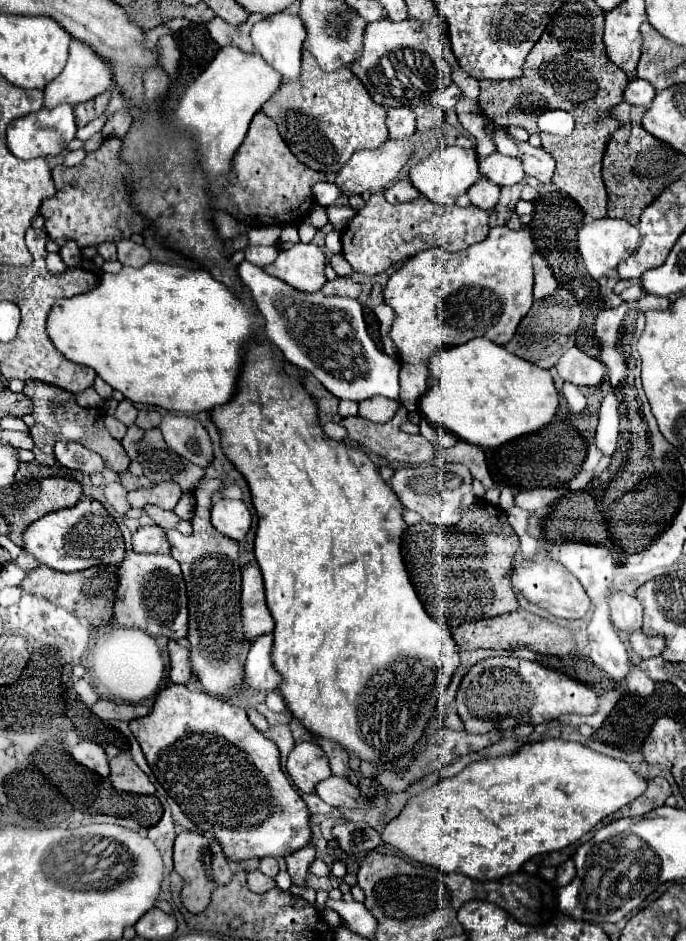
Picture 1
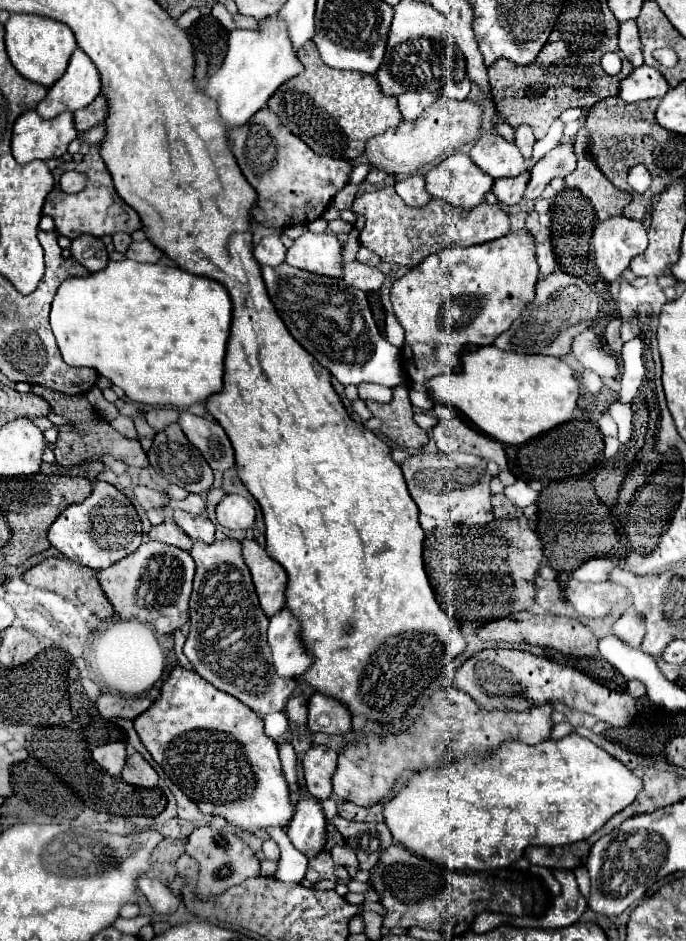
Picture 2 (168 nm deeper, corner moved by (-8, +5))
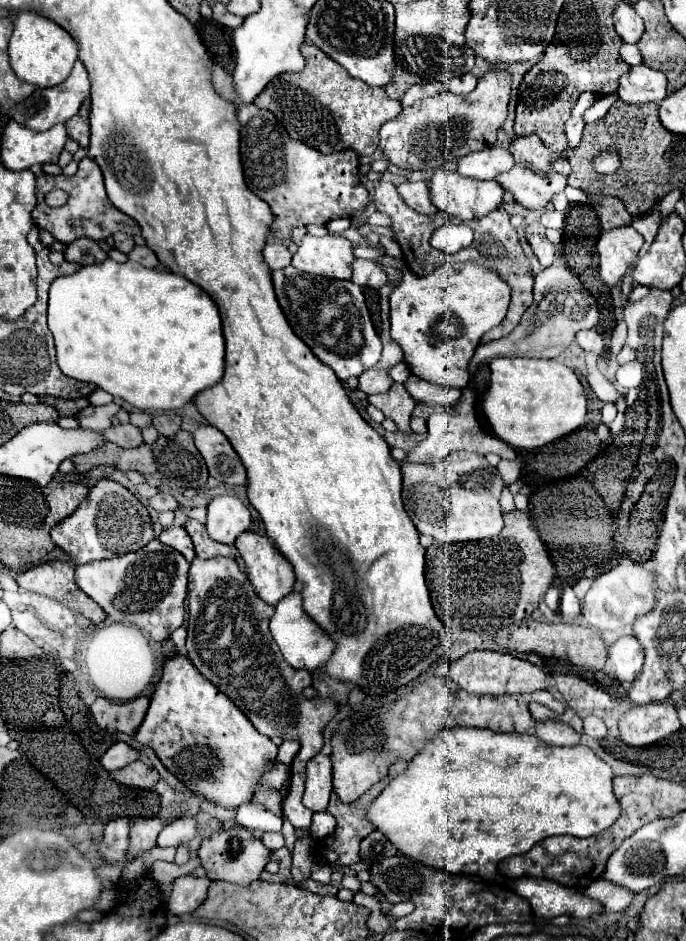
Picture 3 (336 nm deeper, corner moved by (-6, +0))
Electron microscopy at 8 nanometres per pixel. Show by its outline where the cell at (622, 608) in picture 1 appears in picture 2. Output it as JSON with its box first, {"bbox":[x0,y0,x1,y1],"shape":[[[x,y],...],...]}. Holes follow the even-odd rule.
{"bbox":[612,608,644,648],"shape":[[[628,608],[620,620],[616,620],[612,634],[626,642],[628,646],[638,648],[644,640],[644,618],[638,618],[634,608]]]}

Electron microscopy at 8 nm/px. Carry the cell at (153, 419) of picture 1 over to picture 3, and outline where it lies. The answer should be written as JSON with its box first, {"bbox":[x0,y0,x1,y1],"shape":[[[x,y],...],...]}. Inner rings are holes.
{"bbox":[152,413,180,437],"shape":[[[162,413],[162,415],[154,415],[152,417],[152,425],[156,427],[156,431],[164,437],[172,437],[176,435],[176,431],[180,429],[180,415],[168,415],[168,413]]]}

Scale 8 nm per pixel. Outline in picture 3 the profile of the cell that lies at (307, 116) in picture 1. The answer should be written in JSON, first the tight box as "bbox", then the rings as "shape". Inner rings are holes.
{"bbox":[254,41,402,157],"shape":[[[304,41],[300,51],[306,59],[304,71],[284,73],[272,79],[272,83],[256,97],[254,105],[272,111],[292,139],[302,141],[320,153],[352,149],[362,157],[372,155],[376,151],[380,127],[402,111],[400,101],[386,97],[382,87],[370,87],[364,81],[352,79],[310,41]]]}

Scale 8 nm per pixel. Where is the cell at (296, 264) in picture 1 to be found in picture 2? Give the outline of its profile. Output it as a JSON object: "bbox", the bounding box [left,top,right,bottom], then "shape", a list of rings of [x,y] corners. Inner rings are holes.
{"bbox":[286,232,342,278],"shape":[[[304,232],[288,248],[286,262],[300,270],[338,278],[342,276],[342,244],[334,232]]]}

